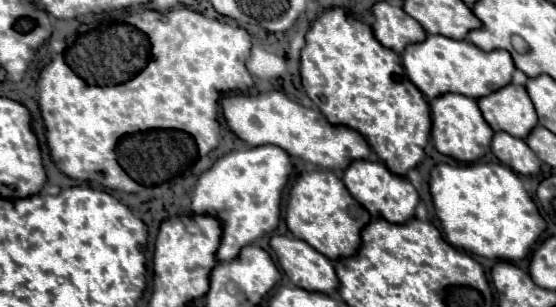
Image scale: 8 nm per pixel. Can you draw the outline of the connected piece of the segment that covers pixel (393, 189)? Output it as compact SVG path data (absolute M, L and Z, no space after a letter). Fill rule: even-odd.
M352 160L350 166L344 170L344 186L352 194L354 200L358 200L374 218L384 218L392 224L402 224L412 218L414 208L418 204L418 192L410 184L406 176L392 174L384 162L372 162L372 160Z

